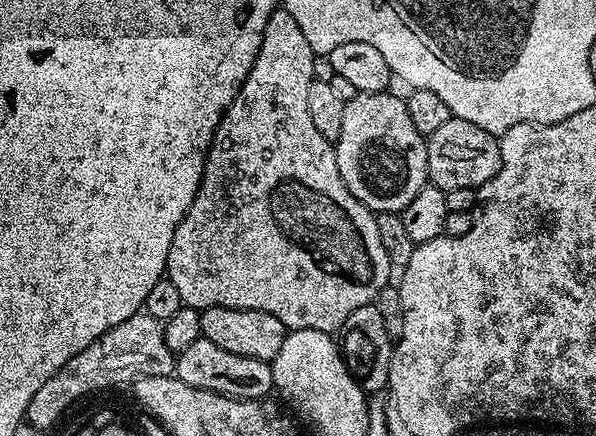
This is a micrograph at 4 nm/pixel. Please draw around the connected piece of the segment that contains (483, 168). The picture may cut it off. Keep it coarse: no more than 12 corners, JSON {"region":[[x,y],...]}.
{"region":[[451,116],[426,142],[429,184],[477,191],[499,138]]}

